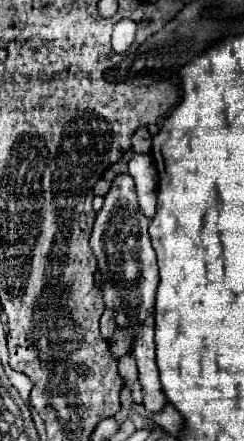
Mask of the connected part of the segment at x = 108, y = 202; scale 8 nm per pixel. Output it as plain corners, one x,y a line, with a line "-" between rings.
129,173
115,175
115,179
111,181
111,189
103,199
105,203
95,215
89,239
103,281
101,293
105,307
115,313
117,329
137,337
137,331
141,331
141,323
145,323
155,307
155,295
159,287
155,251
147,233
149,219
145,217
141,207
137,207
137,189

